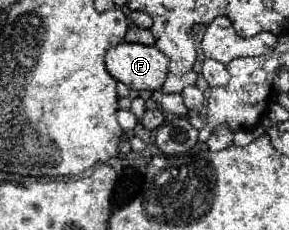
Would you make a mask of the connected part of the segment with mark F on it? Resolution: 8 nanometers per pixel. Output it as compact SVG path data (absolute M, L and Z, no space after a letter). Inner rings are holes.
M126 43L110 47L104 57L106 71L130 89L158 89L164 83L168 59L154 45Z

